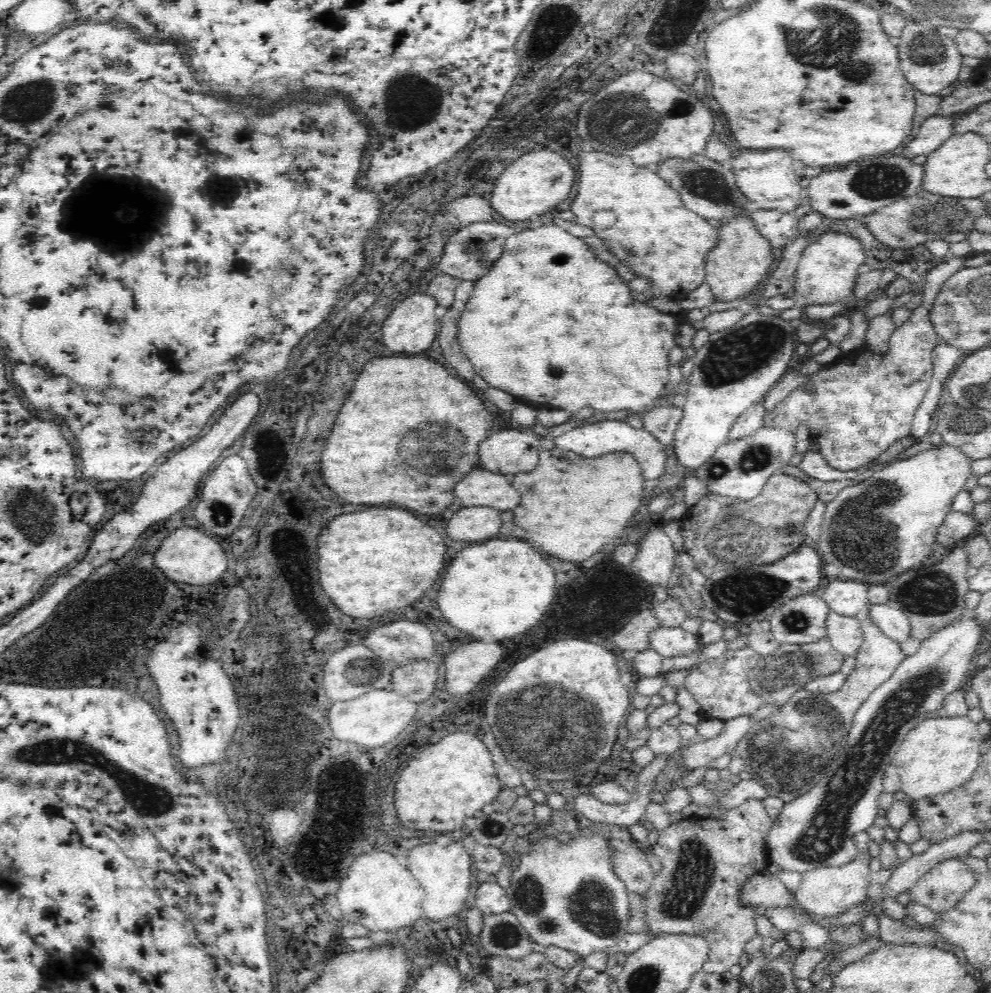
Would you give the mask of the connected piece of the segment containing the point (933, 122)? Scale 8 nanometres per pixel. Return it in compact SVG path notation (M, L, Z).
M960 115L926 118L916 137L900 153L909 159L921 154L928 156L954 135L954 124L958 118Z

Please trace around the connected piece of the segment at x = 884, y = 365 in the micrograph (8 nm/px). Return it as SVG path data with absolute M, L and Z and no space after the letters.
M921 294L916 299L920 305L912 310L906 322L896 327L890 338L890 350L886 354L868 352L863 345L848 354L843 352L840 358L810 375L806 385L790 392L776 408L768 411L764 427L782 427L795 434L798 426L807 425L818 451L832 468L843 472L852 472L860 466L874 463L891 444L910 435L913 418L932 382L932 350L938 344L938 335L930 322L928 309L921 304Z

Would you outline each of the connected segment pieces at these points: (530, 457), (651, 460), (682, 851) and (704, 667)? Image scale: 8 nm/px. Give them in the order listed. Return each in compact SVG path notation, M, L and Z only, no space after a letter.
M518 426L487 436L479 444L480 468L509 477L532 472L544 449L540 440L532 428L522 432Z
M600 420L594 424L582 425L563 432L560 436L555 437L554 441L555 446L559 449L576 452L582 456L590 456L590 458L628 451L638 461L644 481L659 479L665 474L667 458L661 442L646 429L634 428L621 420Z
M748 799L746 802L738 805L735 809L727 810L727 813L719 819L702 818L701 821L689 822L686 818L678 822L672 823L666 830L658 831L658 839L655 845L652 846L652 851L661 860L661 869L655 873L653 883L649 886L645 896L644 908L646 928L645 932L650 934L650 931L654 936L656 934L676 934L679 935L698 935L701 936L708 945L710 945L710 956L703 965L702 970L710 972L711 974L724 974L728 972L734 964L738 964L741 960L741 955L745 952L745 945L754 939L754 936L758 936L756 931L756 907L754 905L744 905L742 899L740 899L740 888L742 884L748 880L749 876L756 873L762 873L767 871L766 856L764 856L764 844L766 844L766 834L770 832L774 820L766 813L762 800Z
M744 647L728 649L714 660L692 666L684 686L694 695L696 702L700 705L701 715L726 721L734 716L754 714L762 706L762 697L754 690L754 684L748 682L748 676L760 659L755 650Z

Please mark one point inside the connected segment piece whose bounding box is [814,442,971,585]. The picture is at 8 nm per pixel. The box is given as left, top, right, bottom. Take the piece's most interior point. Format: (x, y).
(883, 526)

